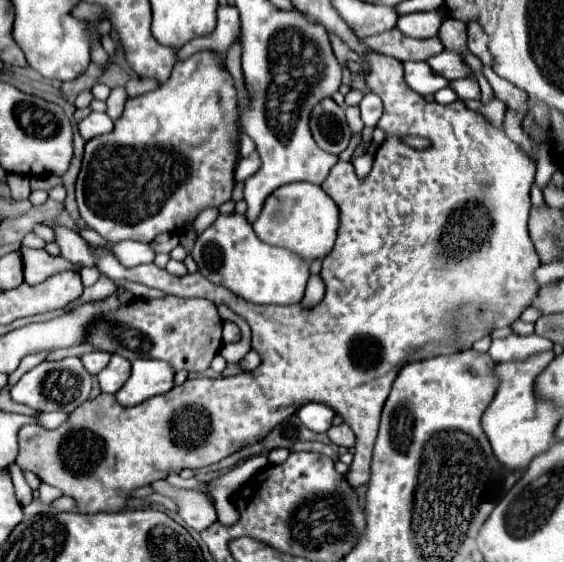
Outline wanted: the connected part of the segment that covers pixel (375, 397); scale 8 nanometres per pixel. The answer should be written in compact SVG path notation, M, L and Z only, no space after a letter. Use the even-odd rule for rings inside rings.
M397 27L391 29L391 31L385 31L381 35L373 35L373 37L367 37L367 39L361 39L363 43L367 43L371 49L379 51L379 53L369 53L369 55L363 55L363 61L367 63L369 71L365 73L365 81L369 85L369 89L373 93L377 93L385 105L385 111L383 111L383 117L379 121L379 127L387 133L387 139L381 143L379 151L375 153L375 163L373 163L373 169L367 177L359 179L355 175L355 169L353 169L353 163L343 163L339 161L329 177L323 181L323 191L337 203L339 211L341 211L341 227L339 227L339 237L337 237L337 243L335 243L335 249L323 259L323 269L321 269L321 279L325 283L325 297L315 305L315 307L305 307L303 303L299 305L255 305L255 303L249 303L245 299L241 299L239 295L233 295L229 289L221 287L221 285L213 285L209 283L209 279L205 279L201 273L193 273L193 275L183 275L183 277L173 277L169 275L165 269L159 269L155 263L147 263L147 265L139 265L139 267L133 267L133 269L127 269L123 267L109 249L105 247L93 247L95 253L97 253L97 259L99 259L99 271L103 275L107 275L109 279L117 281L117 279L127 279L127 281L135 281L135 283L141 283L141 285L147 285L147 287L155 287L155 289L161 289L169 295L177 295L177 297L203 297L203 299L211 299L213 303L223 303L227 307L231 307L237 315L241 315L249 327L251 327L251 347L261 355L261 365L253 371L243 371L239 375L233 375L233 377L219 377L219 379L187 379L183 385L177 385L173 387L171 391L163 393L163 395L155 395L151 399L147 399L145 403L141 405L135 405L135 407L123 407L115 401L115 395L107 395L107 393L101 393L97 395L95 399L89 399L85 403L81 403L81 407L77 407L77 411L69 413L69 419L65 423L61 423L61 427L53 429L53 431L47 431L39 425L25 425L21 427L19 431L19 455L17 455L17 465L23 469L23 471L31 471L35 475L39 475L39 479L47 485L53 485L57 489L61 489L67 497L73 497L77 501L77 509L81 513L99 513L99 511L119 511L125 507L125 499L131 495L133 489L137 487L143 487L143 485L149 485L157 479L165 479L169 475L169 471L181 471L181 469L199 469L199 467L207 467L207 465L213 465L229 455L233 455L235 451L243 449L243 447L249 447L257 441L261 441L275 425L279 425L283 419L291 417L293 413L297 413L305 403L311 403L311 401L317 401L317 403L325 403L329 407L335 409L335 413L343 415L345 423L353 429L355 437L357 437L357 443L355 443L355 457L353 457L353 463L349 465L349 471L345 473L345 481L353 487L353 489L359 489L361 485L365 485L369 481L369 475L371 475L371 453L373 453L373 445L375 445L375 437L377 437L377 427L379 427L379 417L381 417L381 409L383 409L383 403L389 395L389 389L391 389L391 381L397 377L397 373L401 371L403 365L411 363L411 361L419 361L419 359L427 359L427 357L435 357L435 355L447 355L447 353L457 353L457 351L463 351L463 349L471 349L471 345L489 335L489 331L497 329L497 327L509 327L513 321L517 321L521 317L521 313L529 307L529 303L533 303L533 295L537 295L539 291L539 285L533 277L535 269L541 265L539 257L537 257L537 251L531 243L531 237L529 237L529 231L527 231L527 219L529 219L529 209L531 209L531 199L529 199L529 189L535 181L535 163L519 149L517 143L513 143L501 129L493 127L481 113L477 111L471 111L467 109L465 105L459 105L459 103L451 103L451 105L439 105L439 103L427 103L424 97L417 95L415 91L408 87L403 79L403 63L401 61L411 61L411 59L429 59L433 55L439 55L443 51L443 43L439 39L411 39L411 37L405 37ZM397 135L419 135L419 137L427 137L431 139L431 147L423 149L423 151L415 151L415 149L409 149L401 137ZM471 305L473 309L473 317L475 319L463 319L465 317L465 309ZM173 441L205 441L203 445L175 445Z

